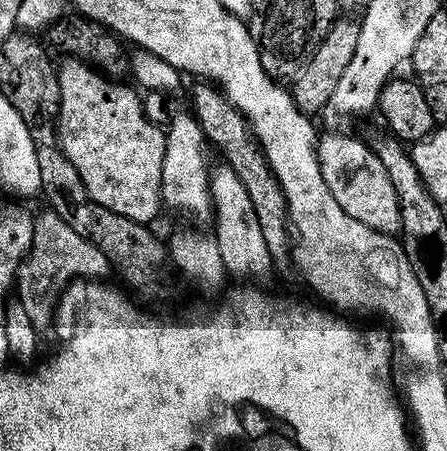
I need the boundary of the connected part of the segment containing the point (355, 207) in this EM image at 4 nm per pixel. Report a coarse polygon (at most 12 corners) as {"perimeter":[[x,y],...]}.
{"perimeter":[[338,130],[317,139],[344,214],[377,232],[402,223],[373,147]]}

